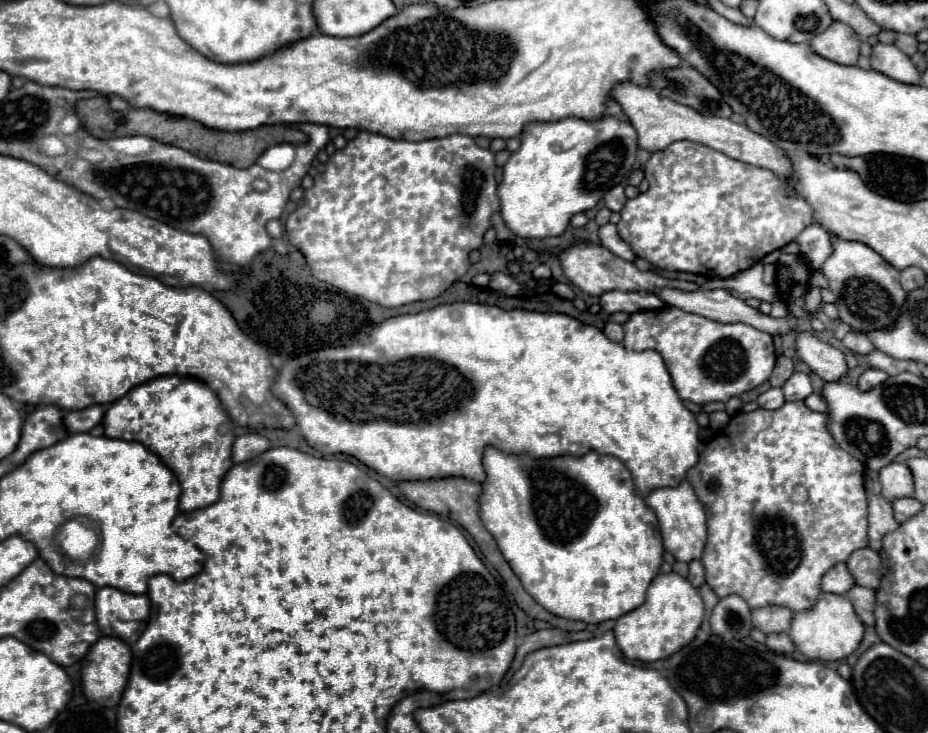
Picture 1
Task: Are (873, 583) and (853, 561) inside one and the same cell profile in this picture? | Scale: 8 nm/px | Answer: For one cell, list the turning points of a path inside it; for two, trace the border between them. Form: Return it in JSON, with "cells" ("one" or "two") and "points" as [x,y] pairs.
{"cells":"one","points":[[853,564]]}

